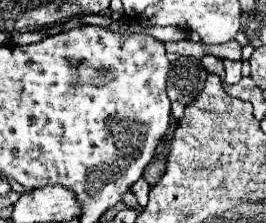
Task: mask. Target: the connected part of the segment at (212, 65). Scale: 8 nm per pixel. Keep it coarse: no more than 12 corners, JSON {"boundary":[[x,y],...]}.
{"boundary":[[212,55],[202,59],[208,73],[220,75],[224,80],[225,70],[222,59]]}

